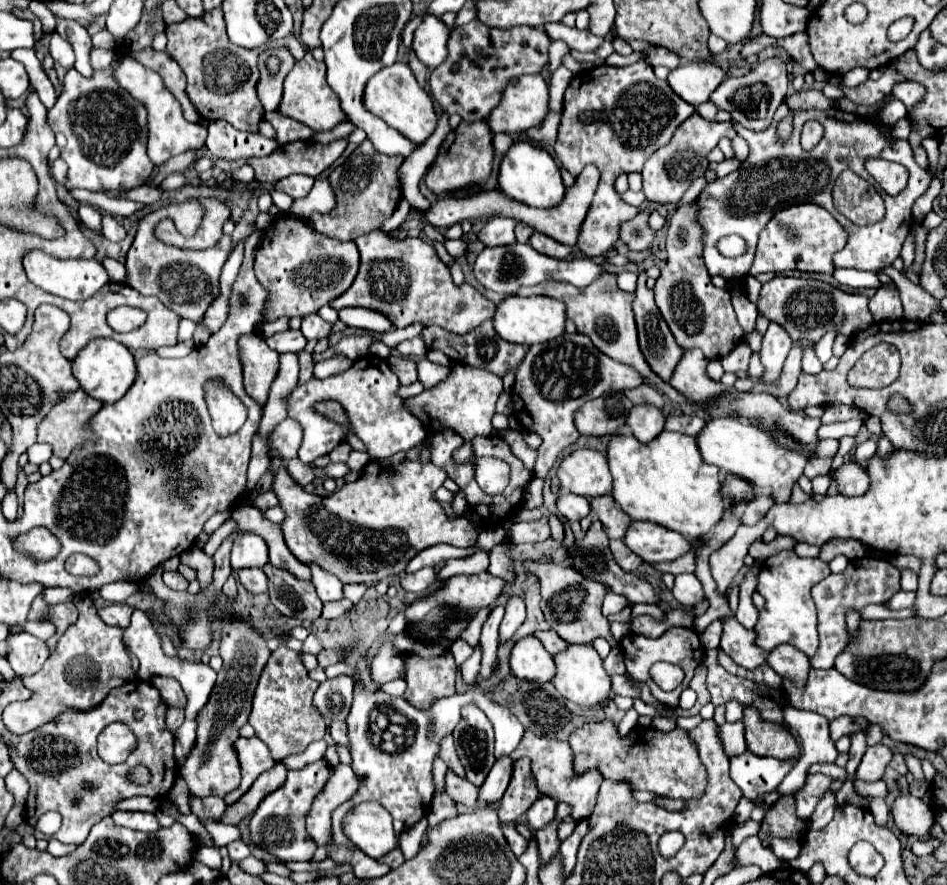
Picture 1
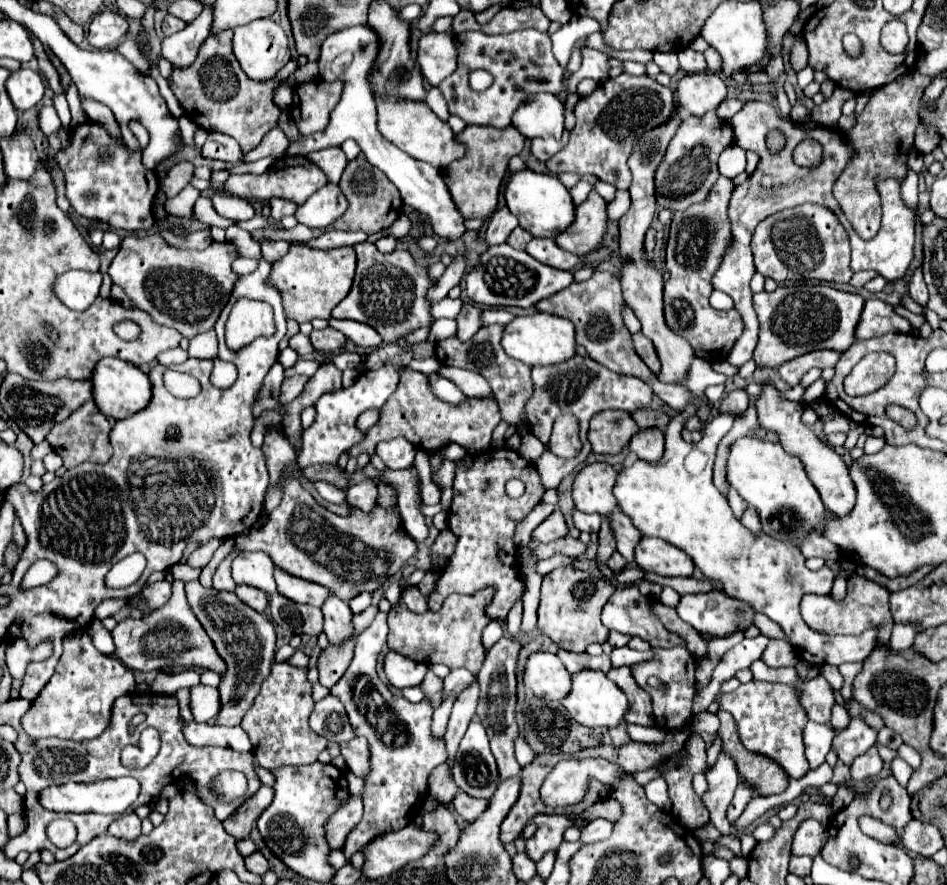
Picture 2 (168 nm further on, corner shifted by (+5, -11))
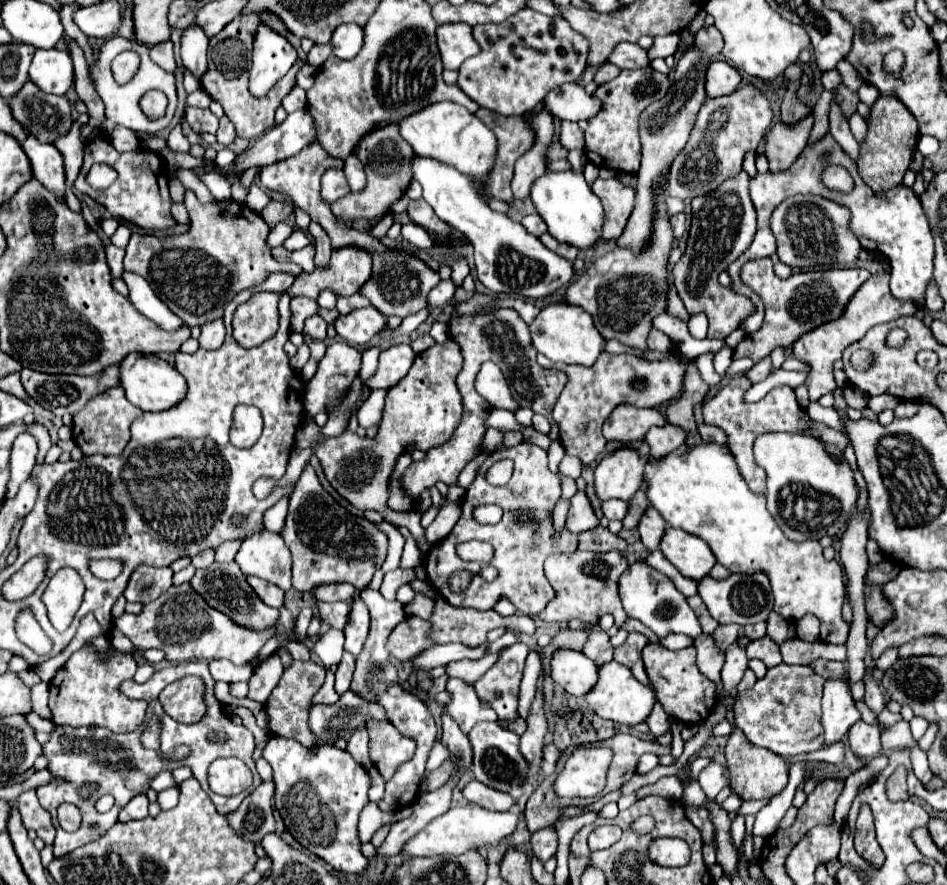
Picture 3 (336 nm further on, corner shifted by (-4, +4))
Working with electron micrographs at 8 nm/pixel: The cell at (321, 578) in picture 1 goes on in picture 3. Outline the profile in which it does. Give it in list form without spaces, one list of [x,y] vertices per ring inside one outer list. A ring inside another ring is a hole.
[[[355,595],[355,601],[351,601],[351,617],[343,629],[345,633],[345,649],[349,653],[353,653],[355,657],[359,655],[363,643],[365,643],[365,637],[367,637],[367,631],[369,631],[369,611],[367,607],[363,605],[361,597]]]

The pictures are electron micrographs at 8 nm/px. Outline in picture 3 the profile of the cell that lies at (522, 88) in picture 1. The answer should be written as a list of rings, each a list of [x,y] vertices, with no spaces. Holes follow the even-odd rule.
[[[563,83],[561,87],[551,89],[543,101],[543,109],[553,113],[559,121],[589,119],[599,111],[599,107],[599,99],[587,95],[579,83]]]

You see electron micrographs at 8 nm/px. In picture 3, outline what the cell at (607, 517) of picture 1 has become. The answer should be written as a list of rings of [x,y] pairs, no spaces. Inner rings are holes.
[[[649,507],[647,513],[643,513],[643,517],[641,517],[639,525],[637,525],[637,531],[639,531],[641,543],[649,551],[655,551],[659,547],[663,531],[665,531],[665,521],[663,521],[663,517],[653,507]]]

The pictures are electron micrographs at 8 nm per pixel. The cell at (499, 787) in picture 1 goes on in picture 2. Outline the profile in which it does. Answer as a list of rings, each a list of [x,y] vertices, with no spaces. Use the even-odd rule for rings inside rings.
[[[502,636],[486,656],[486,664],[478,672],[476,680],[480,684],[480,698],[478,698],[478,708],[476,716],[480,718],[482,726],[486,728],[486,734],[490,738],[490,748],[496,756],[498,770],[500,770],[500,780],[506,780],[506,776],[518,776],[520,774],[520,764],[514,758],[514,742],[520,736],[518,734],[518,724],[516,724],[516,662],[518,662],[518,652],[520,644],[512,636]]]

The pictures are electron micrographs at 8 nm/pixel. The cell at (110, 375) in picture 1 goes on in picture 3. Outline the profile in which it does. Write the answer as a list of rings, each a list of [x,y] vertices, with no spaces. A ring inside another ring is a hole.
[[[129,353],[129,357],[123,357],[123,361],[119,363],[119,377],[121,377],[121,387],[125,391],[125,397],[143,411],[169,409],[175,403],[179,403],[187,391],[185,379],[175,371],[173,365],[159,359],[157,355]]]

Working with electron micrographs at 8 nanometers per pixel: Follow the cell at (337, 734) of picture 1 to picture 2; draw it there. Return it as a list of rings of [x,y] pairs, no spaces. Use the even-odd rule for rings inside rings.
[[[358,736],[346,744],[340,744],[340,748],[348,770],[352,770],[360,778],[370,774],[370,746],[366,738]]]

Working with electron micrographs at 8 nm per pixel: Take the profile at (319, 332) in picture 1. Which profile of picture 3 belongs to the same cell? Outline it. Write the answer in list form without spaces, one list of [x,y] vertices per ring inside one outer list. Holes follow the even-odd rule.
[[[367,307],[355,309],[349,315],[339,315],[333,325],[343,341],[361,345],[371,341],[371,337],[375,337],[385,327],[385,317],[375,307]]]

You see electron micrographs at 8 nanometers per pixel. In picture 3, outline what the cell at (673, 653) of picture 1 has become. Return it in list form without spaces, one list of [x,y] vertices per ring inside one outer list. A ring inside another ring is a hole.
[[[647,643],[643,649],[645,671],[649,675],[651,685],[655,687],[655,695],[661,701],[663,709],[677,721],[687,725],[701,723],[715,705],[715,683],[711,683],[697,667],[695,647],[685,647],[681,651],[669,651],[659,643]]]

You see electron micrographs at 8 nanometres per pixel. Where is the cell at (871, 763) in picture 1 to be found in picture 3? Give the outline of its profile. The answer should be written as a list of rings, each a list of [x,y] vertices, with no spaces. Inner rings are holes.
[[[857,721],[849,729],[849,747],[857,757],[871,759],[881,751],[881,731],[877,725]]]

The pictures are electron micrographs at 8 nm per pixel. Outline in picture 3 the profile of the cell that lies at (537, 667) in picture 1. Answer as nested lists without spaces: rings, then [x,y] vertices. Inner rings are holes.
[[[557,649],[551,657],[551,677],[567,693],[583,697],[597,681],[597,665],[579,651]]]

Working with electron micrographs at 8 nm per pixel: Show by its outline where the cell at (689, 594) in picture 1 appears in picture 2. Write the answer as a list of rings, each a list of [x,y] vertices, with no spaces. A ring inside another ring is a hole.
[[[712,590],[708,594],[686,594],[680,598],[676,610],[684,622],[694,626],[700,634],[708,634],[708,636],[730,636],[734,632],[746,632],[754,624],[754,616],[756,616],[752,604],[740,598],[732,598],[722,590]]]

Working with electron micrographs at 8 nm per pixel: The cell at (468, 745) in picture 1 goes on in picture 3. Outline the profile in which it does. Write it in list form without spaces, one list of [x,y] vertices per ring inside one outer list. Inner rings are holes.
[[[481,721],[469,733],[471,749],[473,749],[473,765],[471,771],[477,781],[497,789],[509,791],[515,785],[523,785],[529,775],[529,765],[519,753],[519,735],[501,727],[497,721]]]

